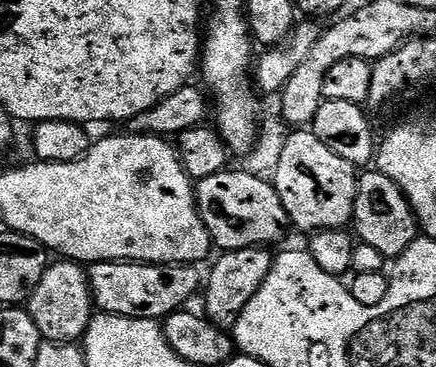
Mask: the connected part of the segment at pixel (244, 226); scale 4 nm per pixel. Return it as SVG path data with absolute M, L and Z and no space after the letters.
M218 172L198 181L195 203L209 230L214 247L232 252L256 246L275 246L289 229L287 211L270 179L262 180L251 172Z

